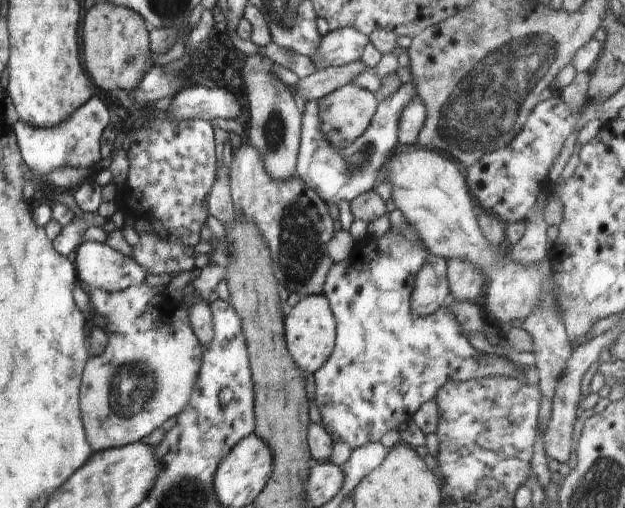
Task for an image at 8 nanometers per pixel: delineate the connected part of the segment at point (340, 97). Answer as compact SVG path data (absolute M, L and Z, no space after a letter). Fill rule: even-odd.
M354 83L343 85L330 95L319 100L319 117L323 131L333 147L347 147L369 127L379 105L375 94L361 89Z

